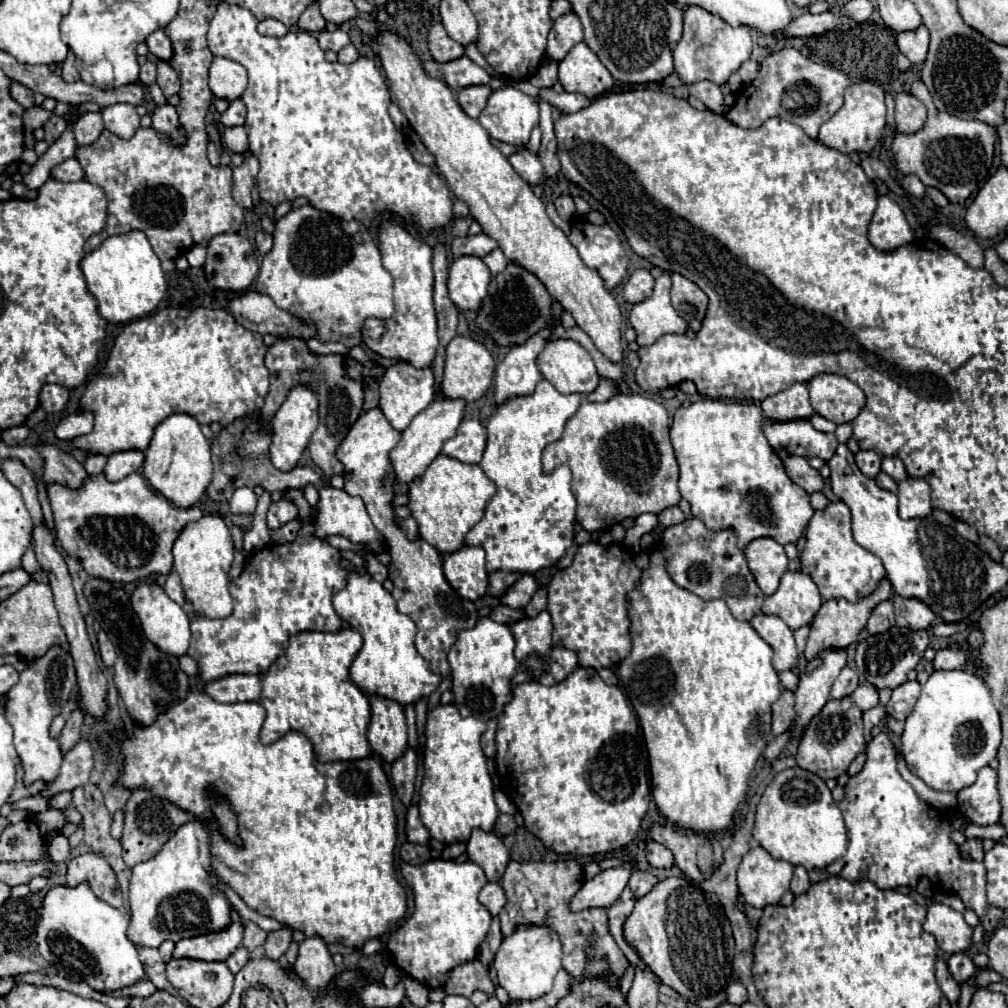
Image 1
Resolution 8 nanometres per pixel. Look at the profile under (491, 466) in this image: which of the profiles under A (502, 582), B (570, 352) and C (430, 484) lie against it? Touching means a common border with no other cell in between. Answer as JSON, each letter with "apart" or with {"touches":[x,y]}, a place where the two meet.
{"A":{"touches":[505,570]},"B":{"touches":[562,392]},"C":{"touches":[489,499]}}

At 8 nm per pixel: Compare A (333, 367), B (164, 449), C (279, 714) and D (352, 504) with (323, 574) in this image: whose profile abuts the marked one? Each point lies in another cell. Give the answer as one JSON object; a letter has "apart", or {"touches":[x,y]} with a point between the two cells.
{"A":"apart","B":"apart","C":{"touches":[296,634]},"D":{"touches":[315,529]}}

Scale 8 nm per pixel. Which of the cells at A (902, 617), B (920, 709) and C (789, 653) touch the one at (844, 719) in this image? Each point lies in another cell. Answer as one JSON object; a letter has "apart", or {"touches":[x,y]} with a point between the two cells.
{"A":"apart","B":"apart","C":"apart"}

